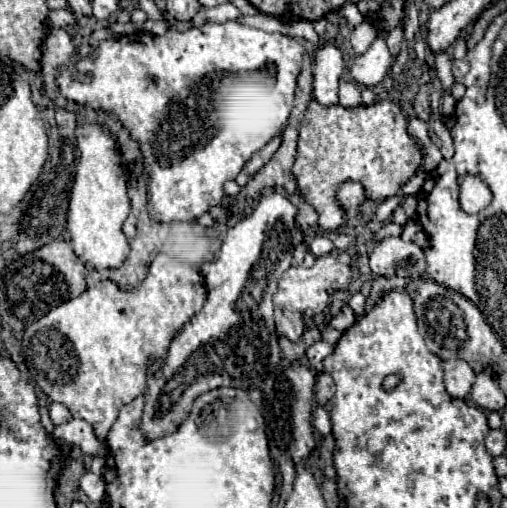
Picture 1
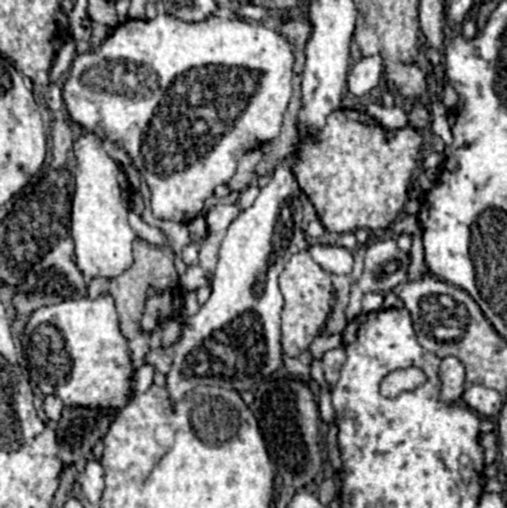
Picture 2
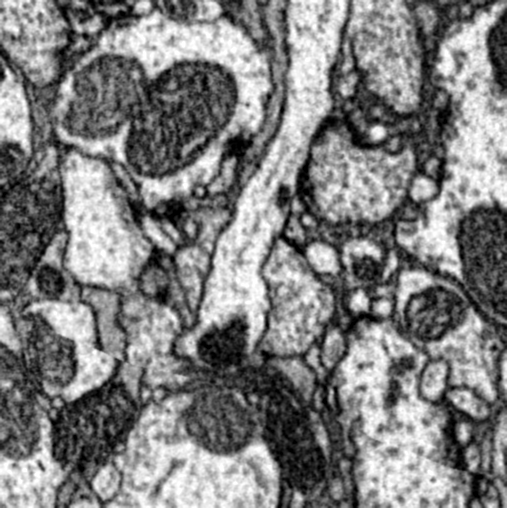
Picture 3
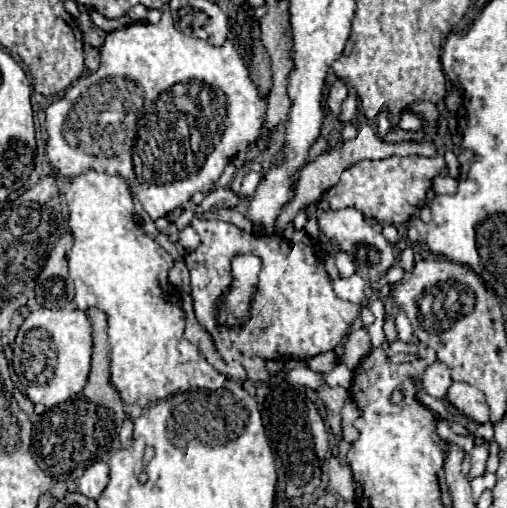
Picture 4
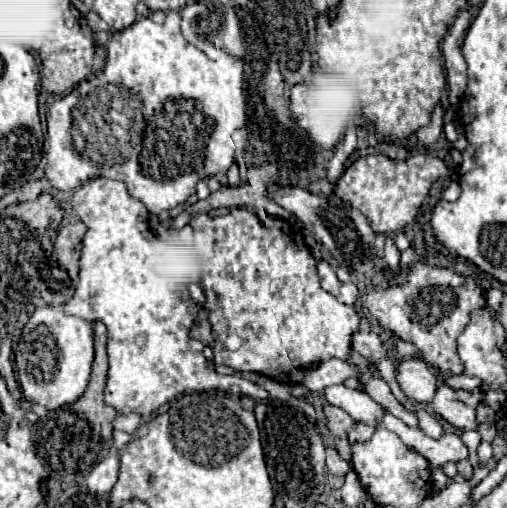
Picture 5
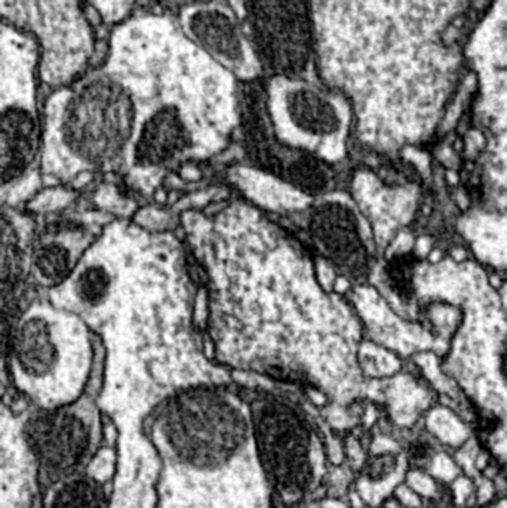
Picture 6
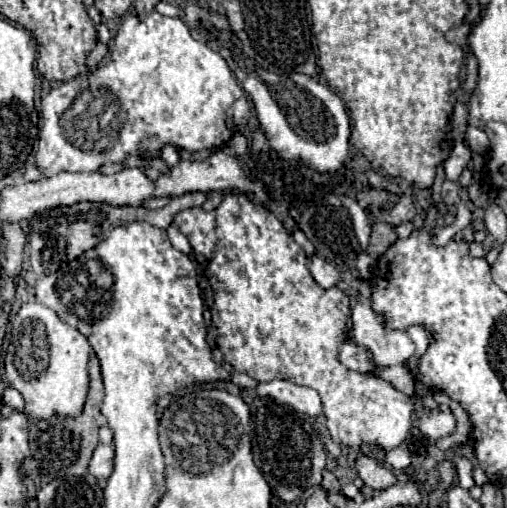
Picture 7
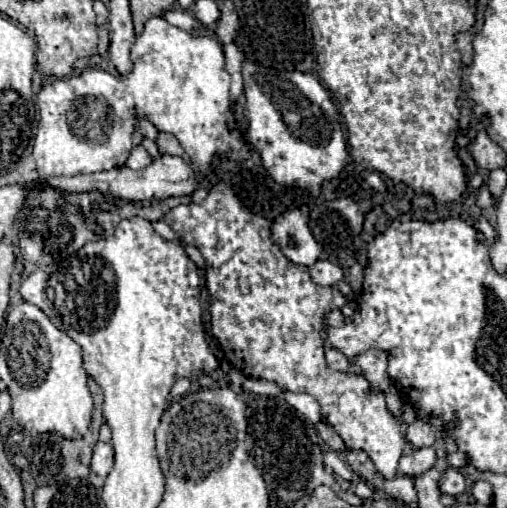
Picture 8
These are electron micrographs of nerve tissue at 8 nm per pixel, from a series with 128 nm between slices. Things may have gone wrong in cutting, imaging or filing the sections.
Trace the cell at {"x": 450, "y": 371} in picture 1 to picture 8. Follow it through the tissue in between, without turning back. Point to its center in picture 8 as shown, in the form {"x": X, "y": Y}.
{"x": 267, "y": 313}

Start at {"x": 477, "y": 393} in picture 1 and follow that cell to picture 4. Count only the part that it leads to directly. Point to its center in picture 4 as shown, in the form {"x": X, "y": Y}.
{"x": 469, "y": 399}

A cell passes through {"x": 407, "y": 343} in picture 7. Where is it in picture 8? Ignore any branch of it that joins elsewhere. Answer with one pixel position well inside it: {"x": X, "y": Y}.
{"x": 375, "y": 363}

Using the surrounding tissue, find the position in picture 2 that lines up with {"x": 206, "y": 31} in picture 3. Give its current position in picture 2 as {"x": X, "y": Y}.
{"x": 215, "y": 34}

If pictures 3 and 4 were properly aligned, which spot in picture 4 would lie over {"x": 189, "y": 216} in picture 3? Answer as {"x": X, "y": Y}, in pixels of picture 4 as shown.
{"x": 194, "y": 227}

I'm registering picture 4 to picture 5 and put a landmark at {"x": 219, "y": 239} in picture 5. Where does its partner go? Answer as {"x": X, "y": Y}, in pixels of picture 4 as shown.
{"x": 213, "y": 240}

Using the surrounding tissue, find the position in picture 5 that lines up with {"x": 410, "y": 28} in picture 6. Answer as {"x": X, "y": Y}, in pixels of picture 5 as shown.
{"x": 408, "y": 21}

